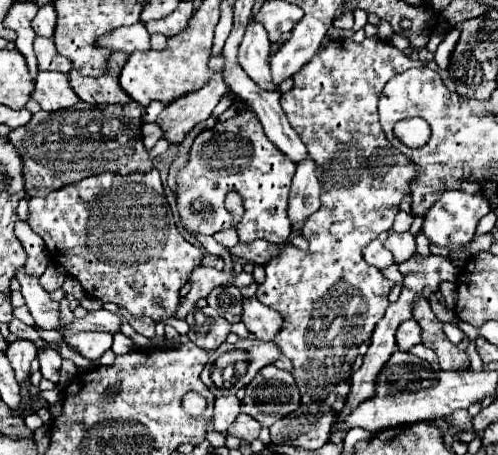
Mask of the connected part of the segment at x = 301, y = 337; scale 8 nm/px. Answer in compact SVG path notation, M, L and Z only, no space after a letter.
M365 37L361 43L355 43L353 39L331 41L323 51L317 51L297 75L293 75L293 89L281 95L281 107L289 119L289 125L297 131L319 167L321 207L303 225L303 237L309 241L309 249L301 250L285 244L277 259L265 265L265 281L259 285L255 297L285 317L283 329L273 343L277 343L279 349L293 361L293 377L301 391L301 403L325 401L335 411L343 409L349 393L349 369L357 359L357 347L371 337L377 321L385 315L389 305L387 295L395 283L379 269L371 267L363 259L361 251L377 239L381 231L391 229L393 219L399 213L399 203L403 197L411 195L409 185L417 177L417 165L401 151L393 149L381 131L377 115L377 99L385 83L393 75L411 67L429 67L437 71L445 87L451 93L455 91L455 83L449 79L449 73L435 61L423 63L419 59L411 59L389 41Z

